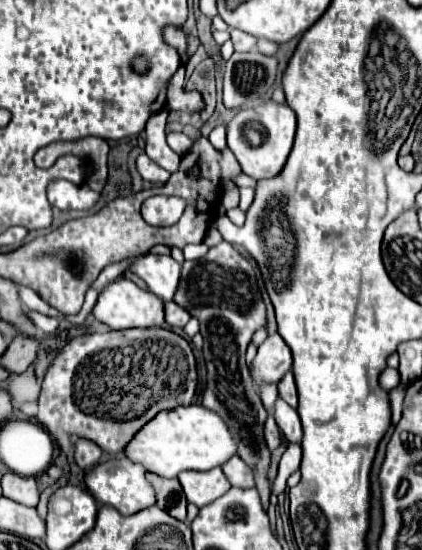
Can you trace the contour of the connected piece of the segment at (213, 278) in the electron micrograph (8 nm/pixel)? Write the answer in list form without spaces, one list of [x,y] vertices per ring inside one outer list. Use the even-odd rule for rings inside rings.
[[[217,244],[209,248],[201,260],[183,262],[181,282],[173,300],[201,322],[201,334],[205,340],[203,356],[207,362],[207,390],[201,404],[209,410],[215,410],[229,424],[237,442],[237,454],[253,468],[263,508],[267,508],[271,494],[267,482],[271,452],[263,440],[263,424],[267,412],[257,390],[253,388],[245,362],[245,350],[253,332],[267,324],[265,304],[257,290],[255,268],[231,244]]]

